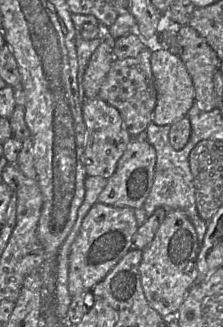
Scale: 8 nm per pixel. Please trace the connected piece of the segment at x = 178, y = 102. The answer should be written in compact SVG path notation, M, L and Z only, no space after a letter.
M153 42L151 44L147 43L147 47L152 51L150 66L157 95L152 123L158 126L171 126L177 120L185 117L195 102L193 83L179 56L172 54L166 49L157 48Z

